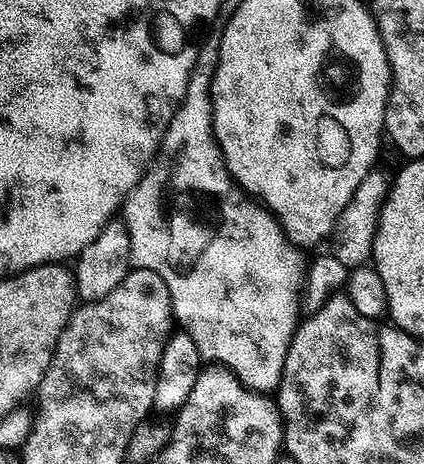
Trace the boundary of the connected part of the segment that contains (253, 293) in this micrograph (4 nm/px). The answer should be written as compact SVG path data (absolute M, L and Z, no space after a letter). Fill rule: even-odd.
M212 33L203 39L192 69L192 75L188 81L184 101L180 103L180 107L176 109L176 115L170 120L152 165L144 171L140 183L128 193L128 198L124 201L122 221L124 227L128 229L131 265L138 270L158 272L158 276L162 276L162 280L166 280L166 288L170 292L175 321L178 323L179 329L188 334L190 340L194 340L194 344L198 344L201 359L208 364L223 366L250 390L272 392L279 387L282 368L286 364L286 352L290 348L290 340L302 318L301 295L302 287L305 284L306 260L304 262L303 256L300 255L302 253L301 247L291 241L288 234L285 233L284 227L280 225L280 221L276 219L276 215L267 206L240 189L240 185L232 179L232 173L226 168L223 156L220 155L220 146L216 143L216 137L212 131L212 77L218 64L220 36L219 33Z

